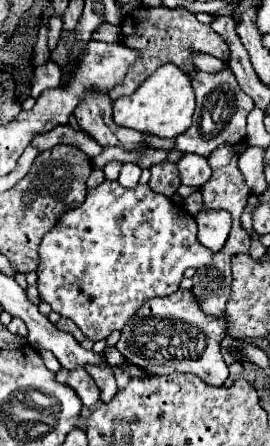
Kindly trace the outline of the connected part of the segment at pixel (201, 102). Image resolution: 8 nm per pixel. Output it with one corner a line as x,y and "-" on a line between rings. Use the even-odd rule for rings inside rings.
198,71
192,75
192,87
196,93
194,123
188,131
174,139
174,149
180,153
196,153
210,157
222,145
234,145
244,141
246,117
254,109
254,101
240,89
236,77
222,77
222,73
214,77
210,73

